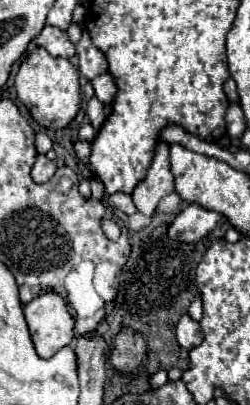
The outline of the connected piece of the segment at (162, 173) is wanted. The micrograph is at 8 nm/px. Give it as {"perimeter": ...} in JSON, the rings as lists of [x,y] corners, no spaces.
{"perimeter":[[[159,142],[153,164],[145,180],[141,180],[137,188],[133,190],[131,198],[139,212],[143,212],[145,216],[153,216],[159,200],[167,196],[169,192],[173,192],[173,188],[175,184],[173,184],[173,174],[171,174],[171,164],[169,164],[169,144]]]}

